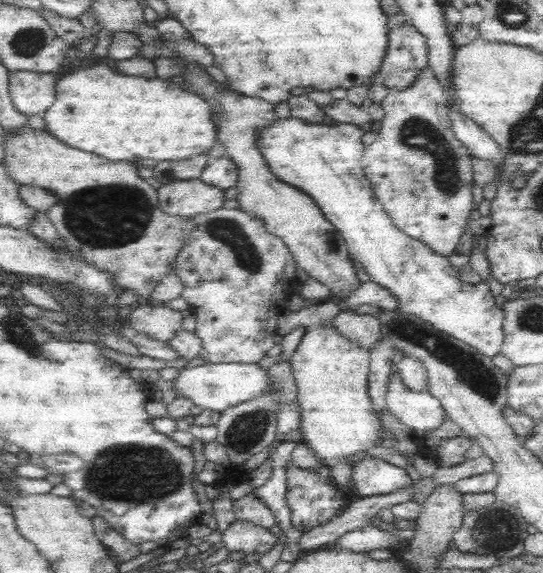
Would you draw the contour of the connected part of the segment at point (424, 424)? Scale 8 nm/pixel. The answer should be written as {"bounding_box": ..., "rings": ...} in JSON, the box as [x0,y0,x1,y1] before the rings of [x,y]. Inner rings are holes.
{"bounding_box":[385,368,444,436],"rings":[[[393,368],[388,374],[385,412],[394,414],[405,424],[414,436],[424,431],[434,431],[444,423],[444,412],[440,401],[432,396],[429,389],[412,391]]]}

